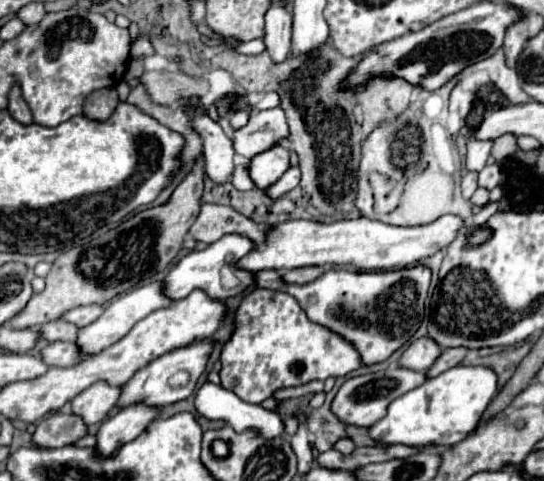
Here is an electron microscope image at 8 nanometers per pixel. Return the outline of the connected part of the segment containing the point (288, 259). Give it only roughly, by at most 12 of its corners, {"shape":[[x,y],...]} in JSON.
{"shape":[[364,216],[290,220],[238,266],[406,268],[446,248],[462,220],[400,228]]}

